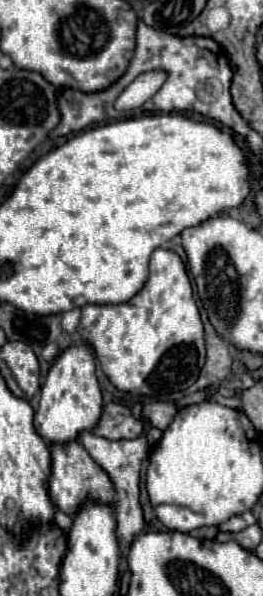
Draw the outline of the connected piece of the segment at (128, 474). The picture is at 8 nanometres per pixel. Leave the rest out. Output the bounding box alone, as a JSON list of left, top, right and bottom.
[80,432,148,542]

